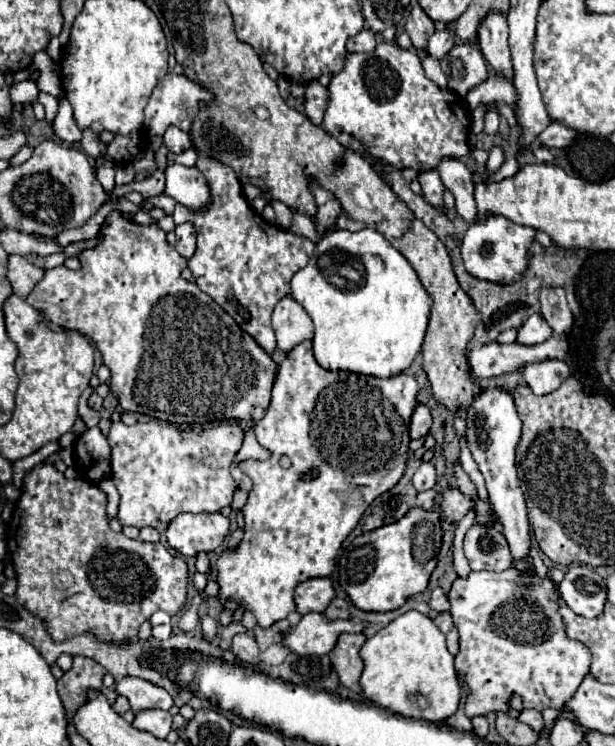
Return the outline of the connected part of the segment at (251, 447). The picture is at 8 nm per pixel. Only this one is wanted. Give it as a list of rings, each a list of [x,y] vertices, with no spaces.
[[[251,426],[251,428],[247,428],[247,430],[245,430],[245,440],[243,440],[243,446],[241,446],[241,450],[237,452],[237,456],[235,456],[235,462],[239,464],[239,462],[249,460],[249,458],[263,460],[263,458],[267,458],[267,456],[269,456],[269,454],[267,454],[267,450],[263,450],[263,448],[257,444],[257,440],[255,440],[253,426]]]

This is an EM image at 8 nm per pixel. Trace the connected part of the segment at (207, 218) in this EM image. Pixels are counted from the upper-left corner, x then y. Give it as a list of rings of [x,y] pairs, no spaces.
[[[199,156],[197,168],[207,178],[211,202],[203,206],[203,210],[187,210],[187,206],[177,204],[173,212],[175,222],[191,222],[197,232],[197,250],[189,260],[193,280],[251,334],[267,354],[273,354],[277,350],[275,332],[271,328],[273,306],[291,292],[291,278],[307,266],[315,242],[265,222],[245,200],[243,186],[229,166]]]

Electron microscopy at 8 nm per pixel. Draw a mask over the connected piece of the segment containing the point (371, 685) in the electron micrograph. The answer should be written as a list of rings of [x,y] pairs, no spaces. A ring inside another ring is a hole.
[[[407,612],[367,638],[361,648],[365,670],[361,674],[363,694],[385,710],[423,718],[429,722],[445,722],[455,714],[461,702],[461,682],[453,666],[453,654],[445,646],[445,636],[433,620],[421,612]]]

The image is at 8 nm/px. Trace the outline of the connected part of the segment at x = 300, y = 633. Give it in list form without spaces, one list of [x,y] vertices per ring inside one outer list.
[[[305,614],[301,622],[285,636],[285,644],[299,656],[325,656],[335,648],[339,634],[365,632],[365,624],[353,620],[327,620],[323,614]]]

